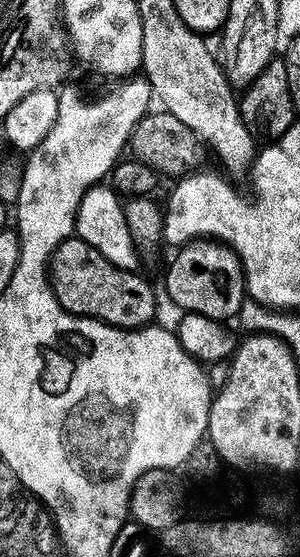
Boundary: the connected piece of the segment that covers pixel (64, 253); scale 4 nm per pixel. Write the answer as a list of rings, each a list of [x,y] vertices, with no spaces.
[[[79,237],[63,239],[48,260],[56,300],[70,313],[88,315],[115,327],[147,327],[156,315],[156,291],[136,271],[127,271],[102,257]]]

